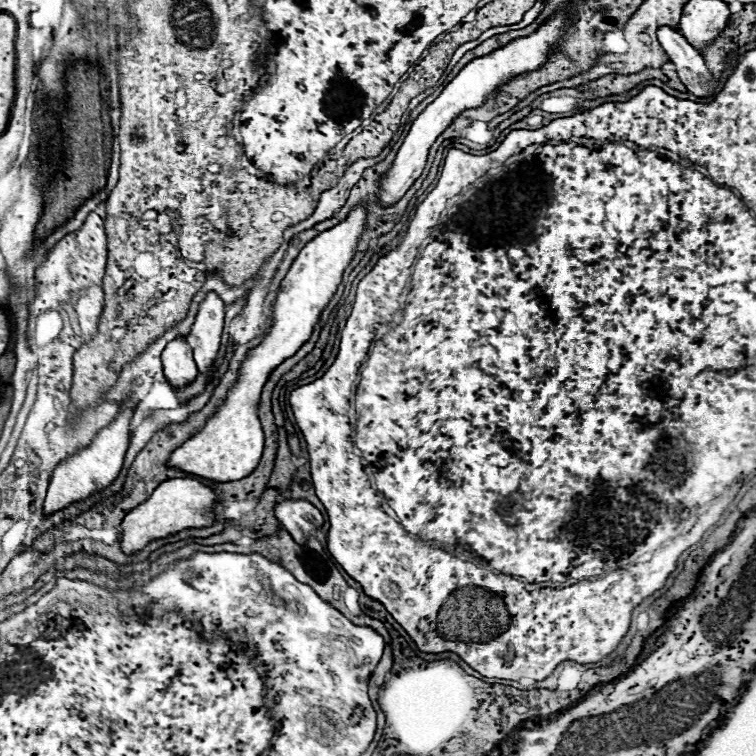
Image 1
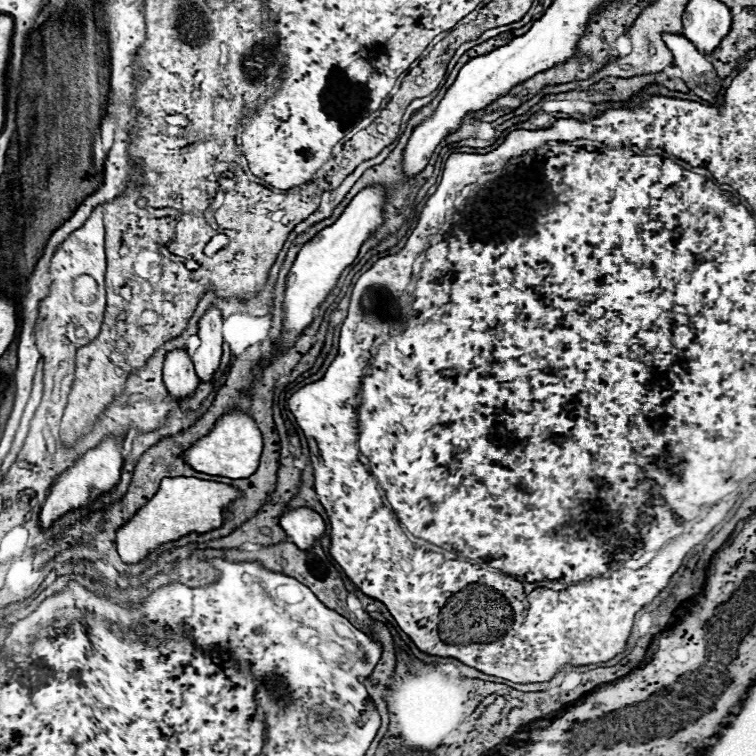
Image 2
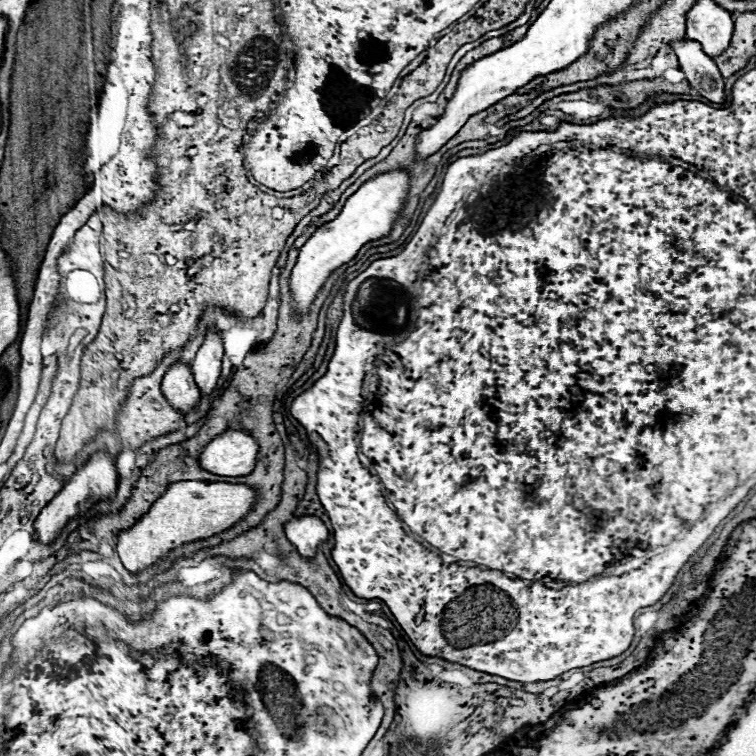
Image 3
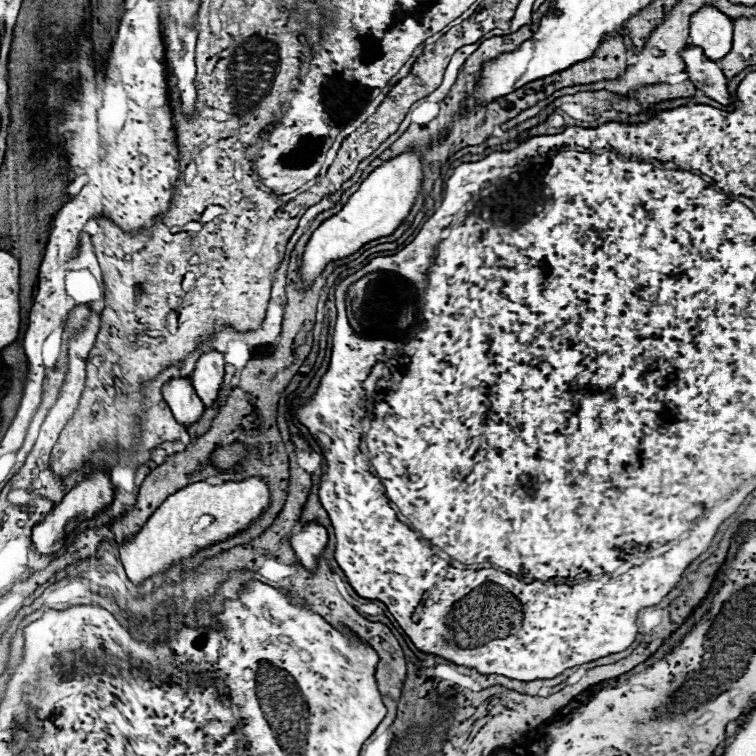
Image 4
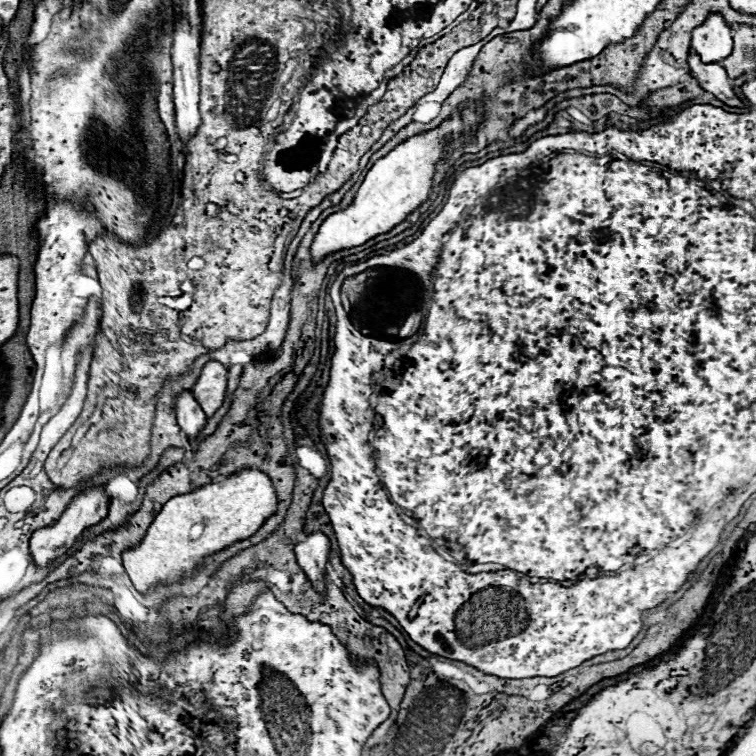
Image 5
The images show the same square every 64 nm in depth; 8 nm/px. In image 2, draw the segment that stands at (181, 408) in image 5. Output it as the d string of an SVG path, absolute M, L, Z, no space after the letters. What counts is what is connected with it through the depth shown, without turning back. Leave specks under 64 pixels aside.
M174 348L164 358L164 384L174 398L190 396L198 388L198 376L186 350Z

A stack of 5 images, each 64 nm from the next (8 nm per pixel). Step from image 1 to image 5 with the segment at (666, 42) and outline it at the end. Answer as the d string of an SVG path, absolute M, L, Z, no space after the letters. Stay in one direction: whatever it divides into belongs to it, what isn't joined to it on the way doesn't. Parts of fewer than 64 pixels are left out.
M696 52L688 54L688 64L690 64L692 78L696 78L696 82L700 84L702 90L710 92L714 98L722 100L728 106L742 106L740 98L732 92L732 88L728 84L726 70L720 64L716 64L716 62L704 64Z

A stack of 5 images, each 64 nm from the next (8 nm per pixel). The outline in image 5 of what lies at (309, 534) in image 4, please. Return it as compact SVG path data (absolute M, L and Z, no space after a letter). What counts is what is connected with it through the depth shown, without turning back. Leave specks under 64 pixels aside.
M310 532L302 542L294 546L296 558L304 574L310 578L318 592L324 592L324 572L328 562L330 540L324 532Z

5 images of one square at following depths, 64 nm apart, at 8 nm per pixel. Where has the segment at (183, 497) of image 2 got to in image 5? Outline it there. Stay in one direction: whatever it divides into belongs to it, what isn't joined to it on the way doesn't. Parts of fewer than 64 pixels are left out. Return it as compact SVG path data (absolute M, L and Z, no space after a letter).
M242 470L220 484L204 484L192 492L178 494L162 506L144 538L122 552L124 568L142 594L158 582L176 582L182 576L194 576L204 556L252 536L276 512L276 504L270 478L258 470Z

